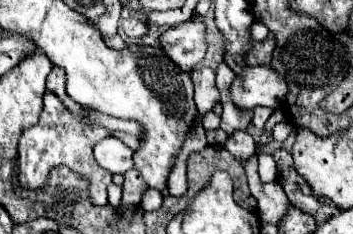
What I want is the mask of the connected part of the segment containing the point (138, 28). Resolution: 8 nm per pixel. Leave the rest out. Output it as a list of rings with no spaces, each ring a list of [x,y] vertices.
[[[128,17],[128,19],[122,19],[122,31],[128,35],[128,37],[142,37],[148,29],[146,25],[140,21],[140,19],[134,19],[134,17]]]

